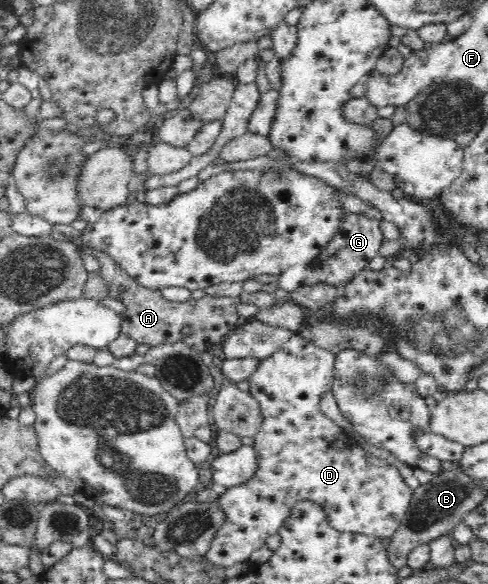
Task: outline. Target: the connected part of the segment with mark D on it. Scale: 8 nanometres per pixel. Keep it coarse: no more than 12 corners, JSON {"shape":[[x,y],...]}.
{"shape":[[297,333],[248,381],[259,467],[218,502],[230,567],[314,500],[391,538],[413,490],[320,409],[336,354]]}

